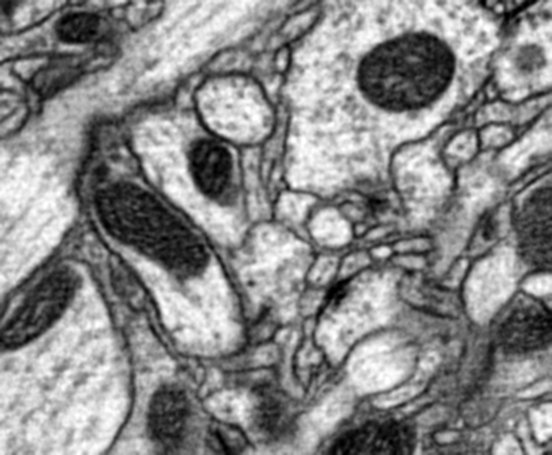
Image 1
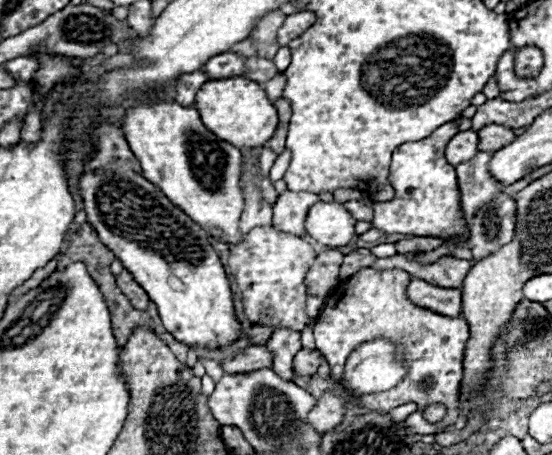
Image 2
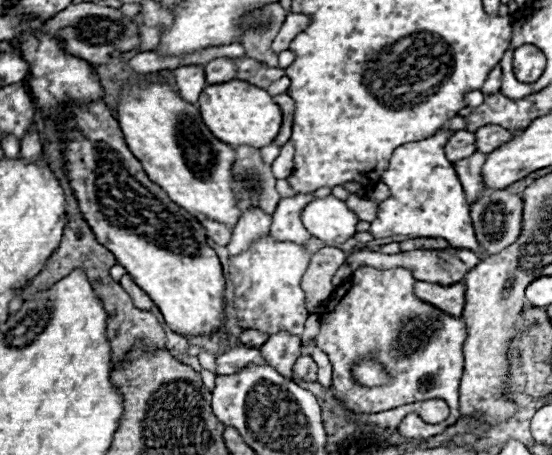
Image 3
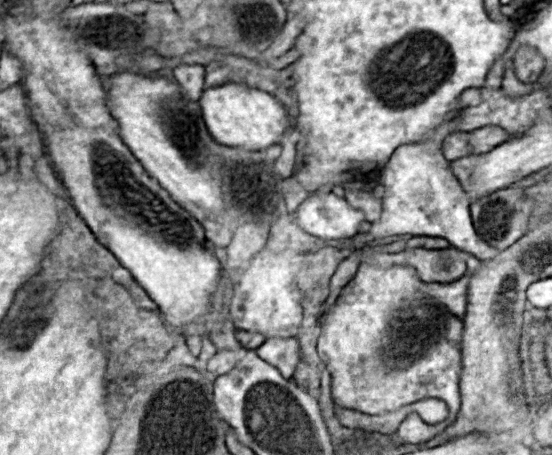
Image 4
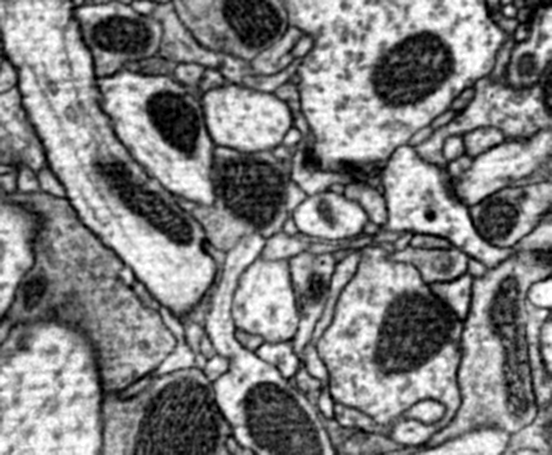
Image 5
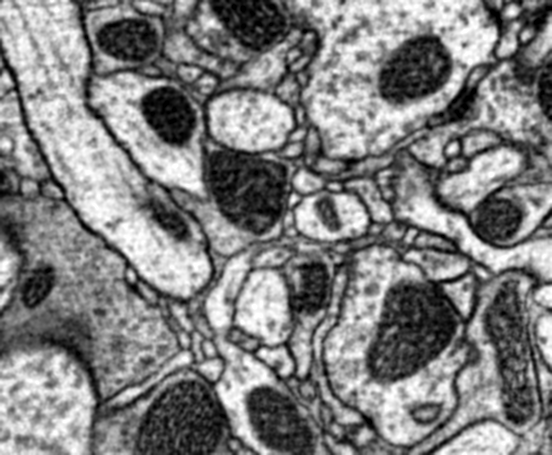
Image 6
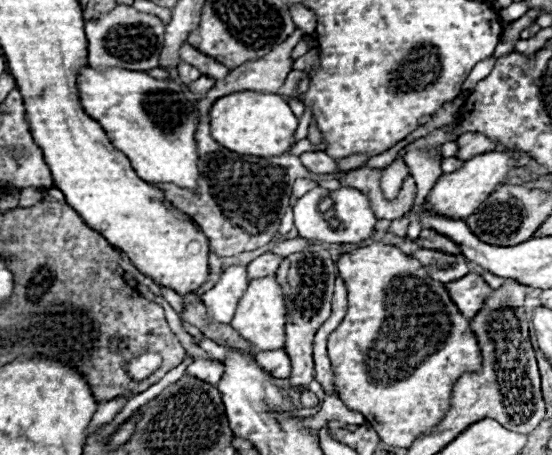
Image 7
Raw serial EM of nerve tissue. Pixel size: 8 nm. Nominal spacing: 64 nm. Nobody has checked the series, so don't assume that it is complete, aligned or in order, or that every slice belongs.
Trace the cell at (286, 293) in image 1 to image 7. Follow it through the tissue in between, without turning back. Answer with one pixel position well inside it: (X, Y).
(260, 317)

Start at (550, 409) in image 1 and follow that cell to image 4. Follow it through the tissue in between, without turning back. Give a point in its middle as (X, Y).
(550, 431)

